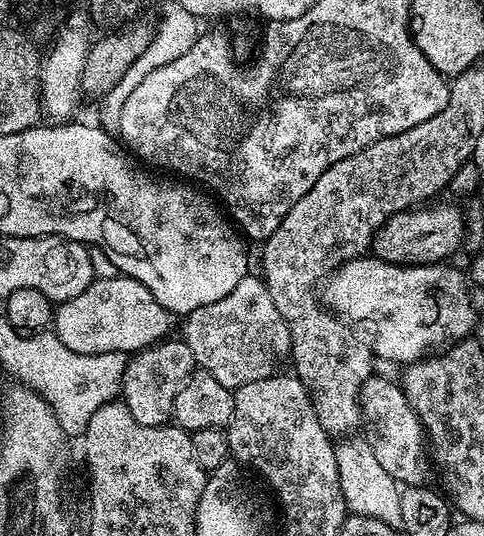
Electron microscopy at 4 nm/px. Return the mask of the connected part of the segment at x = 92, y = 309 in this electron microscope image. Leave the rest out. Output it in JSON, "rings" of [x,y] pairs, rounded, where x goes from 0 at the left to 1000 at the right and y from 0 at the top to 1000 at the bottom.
{"rings":[[[233,515],[242,519],[194,517],[192,528],[163,552],[147,552],[147,560],[124,565],[110,580],[105,614],[110,621],[147,649],[147,657],[165,660],[211,660],[213,657],[248,657],[260,664],[273,662],[285,653],[300,653],[306,646],[322,646],[326,638],[343,629],[349,616],[353,588],[347,578],[312,552],[312,545],[287,522],[264,515]]]}

